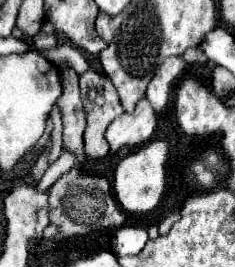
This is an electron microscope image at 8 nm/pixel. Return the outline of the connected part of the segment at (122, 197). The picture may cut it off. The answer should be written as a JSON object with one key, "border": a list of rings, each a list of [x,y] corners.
{"border":[[[152,140],[150,144],[142,146],[140,150],[120,160],[120,164],[114,170],[114,192],[120,206],[126,212],[144,214],[158,206],[166,186],[166,164],[168,164],[168,142],[164,140]]]}

